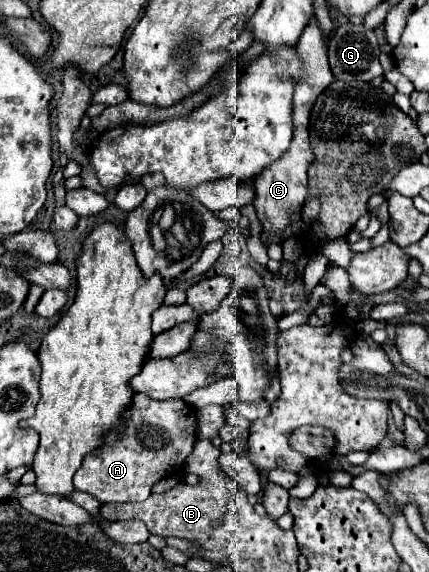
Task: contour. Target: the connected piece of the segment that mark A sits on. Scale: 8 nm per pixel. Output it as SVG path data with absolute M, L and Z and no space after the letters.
M136 394L128 412L128 428L120 438L108 438L106 446L86 456L74 474L74 486L106 502L142 502L150 496L152 486L184 468L184 460L192 452L196 440L196 412L184 400L152 400Z

